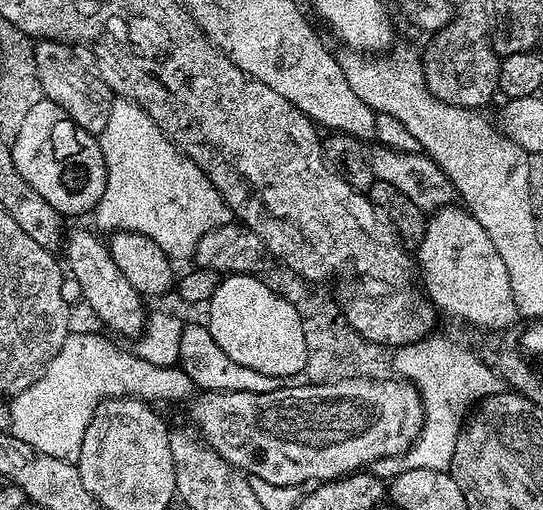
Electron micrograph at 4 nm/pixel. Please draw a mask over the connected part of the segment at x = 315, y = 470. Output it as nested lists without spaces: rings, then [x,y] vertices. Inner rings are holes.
[[[348,378],[325,385],[301,384],[289,384],[266,394],[248,394],[246,391],[201,392],[200,402],[192,409],[193,419],[200,424],[199,436],[205,445],[218,451],[226,463],[245,475],[266,479],[266,483],[275,485],[304,487],[309,483],[347,477],[370,467],[378,459],[406,452],[415,443],[423,427],[423,399],[409,381]]]

